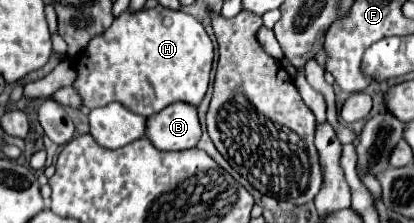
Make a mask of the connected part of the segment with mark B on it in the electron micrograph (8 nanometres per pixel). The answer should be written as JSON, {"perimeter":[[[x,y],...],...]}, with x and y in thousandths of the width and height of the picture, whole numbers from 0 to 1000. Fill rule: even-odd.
{"perimeter":[[[442,453],[408,471],[355,534],[350,614],[394,677],[466,668],[486,623],[486,561],[476,480],[442,471]]]}

